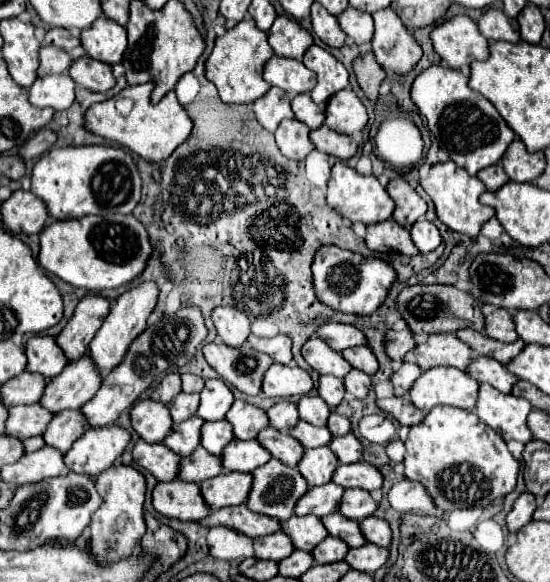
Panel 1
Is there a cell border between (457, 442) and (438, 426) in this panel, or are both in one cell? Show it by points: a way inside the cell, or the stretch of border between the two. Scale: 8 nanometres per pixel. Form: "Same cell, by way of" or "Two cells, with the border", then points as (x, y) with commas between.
Same cell, by way of (445, 436)

